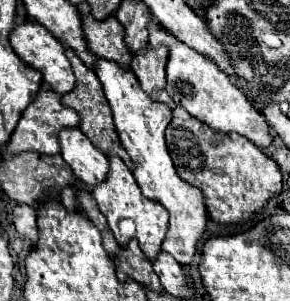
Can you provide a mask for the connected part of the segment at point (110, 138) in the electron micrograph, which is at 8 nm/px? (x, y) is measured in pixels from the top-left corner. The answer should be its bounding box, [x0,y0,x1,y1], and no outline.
[61,47,133,169]

